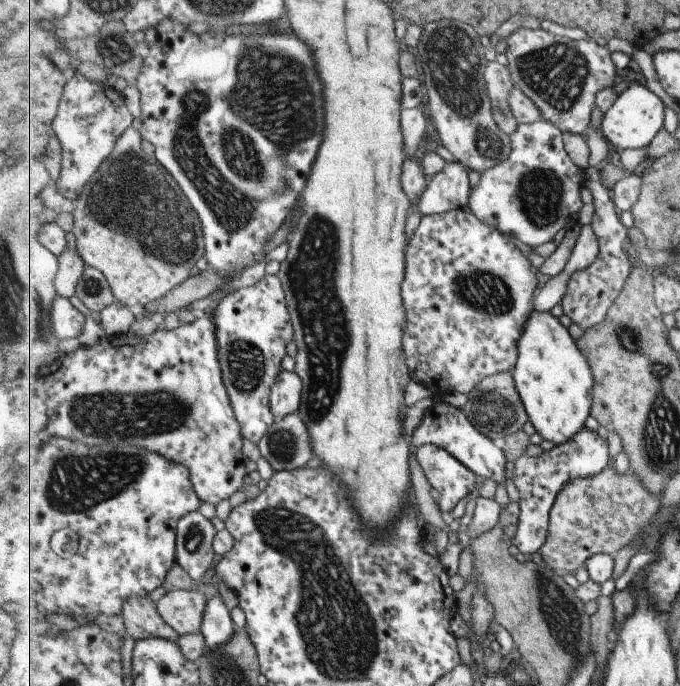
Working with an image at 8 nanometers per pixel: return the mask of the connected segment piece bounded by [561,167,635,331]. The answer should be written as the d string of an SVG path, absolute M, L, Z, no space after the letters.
M589 167L585 171L586 187L592 193L595 208L590 225L593 226L595 234L599 236L601 252L599 252L599 258L589 268L578 270L571 276L567 294L561 304L563 312L570 320L586 331L605 320L611 306L619 298L623 286L625 286L625 282L627 282L627 278L631 274L635 259L628 247L628 228L623 226L623 222L619 219L620 211L614 203L612 191L601 183L600 168Z

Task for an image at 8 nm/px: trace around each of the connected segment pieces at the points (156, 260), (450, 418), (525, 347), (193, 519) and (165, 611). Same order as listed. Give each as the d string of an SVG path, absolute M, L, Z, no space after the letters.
M131 126L125 130L113 152L101 163L81 196L75 200L72 211L76 248L84 262L106 275L117 300L136 311L187 280L197 262L206 256L202 219L166 166L157 160L155 154L143 152L143 139L137 128Z
M436 403L427 411L423 422L413 434L413 444L415 444L414 448L425 446L425 444L435 444L435 446L445 448L449 454L453 454L455 458L475 471L475 474L483 478L491 478L497 483L512 478L512 465L505 458L501 442L479 432L465 414L464 409L456 408L451 404Z
M535 310L519 340L519 356L513 370L532 426L544 440L555 445L569 441L583 429L594 406L595 379L590 362L567 329L550 310Z
M195 510L178 522L178 560L199 584L215 565L215 536L218 531L201 512Z
M187 589L173 590L173 592L166 593L157 602L157 608L161 616L165 618L165 622L177 630L180 636L188 634L201 634L202 624L207 610L207 602L209 602L210 593L205 591L203 594L198 594L197 591L190 591Z

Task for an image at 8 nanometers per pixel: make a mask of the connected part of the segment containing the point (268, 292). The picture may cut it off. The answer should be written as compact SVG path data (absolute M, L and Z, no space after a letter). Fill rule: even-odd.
M265 273L254 285L224 296L214 309L223 380L235 416L242 426L242 435L258 445L277 420L270 407L271 389L283 372L281 360L288 354L289 344L293 342L286 290L279 276Z

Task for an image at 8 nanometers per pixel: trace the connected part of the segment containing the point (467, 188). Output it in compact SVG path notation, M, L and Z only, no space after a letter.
M456 159L447 163L439 174L431 178L429 188L414 205L414 210L424 217L456 208L468 208L472 189L468 169L471 170Z

